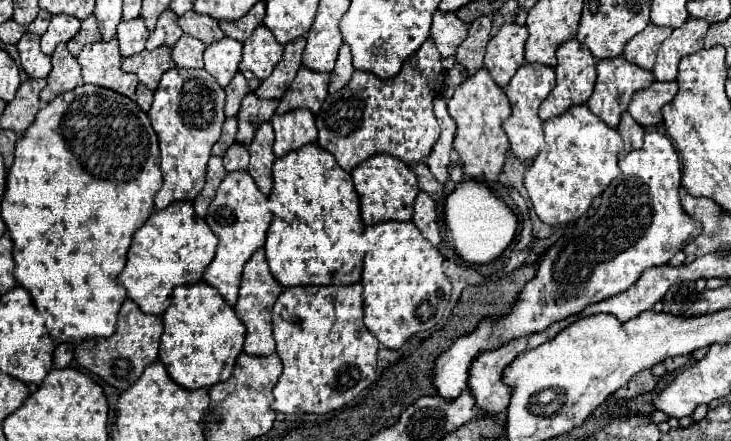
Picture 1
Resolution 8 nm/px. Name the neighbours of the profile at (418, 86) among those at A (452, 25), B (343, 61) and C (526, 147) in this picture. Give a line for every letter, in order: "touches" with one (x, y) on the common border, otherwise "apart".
A: touches (436, 46)
B: touches (344, 86)
C: apart

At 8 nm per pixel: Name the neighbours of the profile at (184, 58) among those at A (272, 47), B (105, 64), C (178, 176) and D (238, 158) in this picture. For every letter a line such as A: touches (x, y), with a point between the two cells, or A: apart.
A: apart
B: apart
C: touches (189, 68)
D: apart

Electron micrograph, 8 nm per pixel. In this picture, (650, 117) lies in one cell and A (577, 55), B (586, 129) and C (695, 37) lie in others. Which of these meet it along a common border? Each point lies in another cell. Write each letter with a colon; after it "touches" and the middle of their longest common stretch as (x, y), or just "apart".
A: apart
B: apart
C: touches (665, 81)

